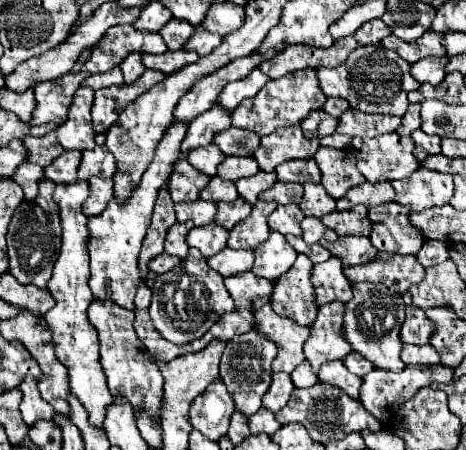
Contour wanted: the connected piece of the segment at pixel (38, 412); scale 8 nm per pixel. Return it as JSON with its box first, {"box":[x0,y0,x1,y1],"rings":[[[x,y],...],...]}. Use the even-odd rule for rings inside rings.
{"box":[20,377,56,427],"rings":[[[26,377],[20,383],[20,391],[24,393],[24,399],[20,403],[20,411],[22,411],[26,425],[32,427],[38,419],[54,419],[56,417],[56,409],[52,409],[52,405],[48,405],[48,401],[44,401],[40,397],[34,377]]]}

